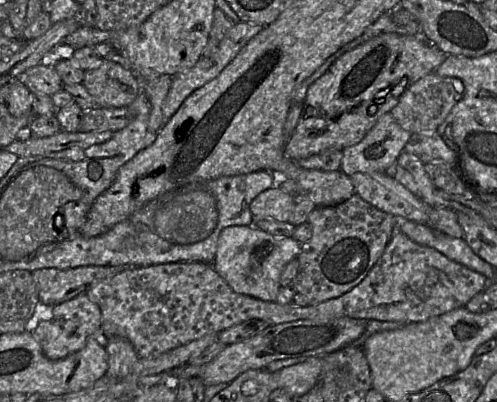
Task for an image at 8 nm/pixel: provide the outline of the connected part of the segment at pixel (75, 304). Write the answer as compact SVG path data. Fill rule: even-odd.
M85 294L58 304L44 307L40 321L32 331L32 336L41 345L44 355L51 360L59 360L81 350L90 337L100 337L101 311L99 306Z

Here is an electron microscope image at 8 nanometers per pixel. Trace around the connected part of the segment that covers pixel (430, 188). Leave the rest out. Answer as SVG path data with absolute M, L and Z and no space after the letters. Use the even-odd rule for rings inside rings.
M402 151L396 160L394 178L420 199L430 196L436 189L422 161L406 151Z

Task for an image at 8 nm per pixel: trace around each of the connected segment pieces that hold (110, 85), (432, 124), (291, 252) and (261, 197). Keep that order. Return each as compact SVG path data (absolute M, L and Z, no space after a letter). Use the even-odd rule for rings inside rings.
M103 60L99 67L83 72L82 84L97 107L128 107L140 93L136 74L120 64Z
M430 73L411 85L390 113L401 128L411 134L436 131L455 104L461 99L463 92L464 85L460 79Z
M232 226L221 231L212 266L234 292L271 302L277 299L284 267L300 251L301 244L292 237L276 237L253 226Z
M278 183L261 192L250 204L254 219L273 219L288 222L293 211L293 197L283 192Z

